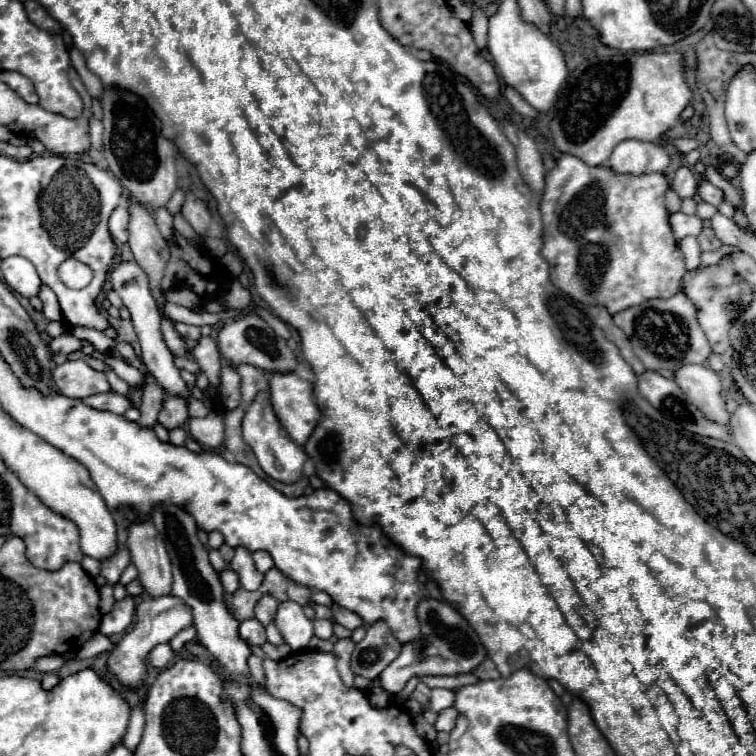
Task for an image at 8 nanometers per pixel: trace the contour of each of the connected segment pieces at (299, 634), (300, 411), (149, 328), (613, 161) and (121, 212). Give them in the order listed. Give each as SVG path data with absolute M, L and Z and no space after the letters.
M281 602L275 626L279 628L285 642L293 648L293 652L299 652L309 646L309 640L313 638L313 622L303 614L303 606L297 602Z
M269 372L269 392L275 416L287 436L295 444L305 444L319 422L311 382L301 380L295 372Z
M121 262L119 266L115 266L111 270L111 284L113 284L113 290L121 296L127 310L131 312L131 322L135 326L135 334L141 344L141 360L143 360L145 368L157 378L157 382L165 388L167 394L179 394L183 398L189 398L191 394L189 394L185 382L181 380L179 370L173 364L173 356L169 352L169 348L163 344L163 336L159 332L159 312L155 308L155 300L151 296L145 272L139 268L137 262Z
M625 140L621 142L607 160L607 168L617 174L649 174L665 172L669 166L669 156L665 148L657 142Z
M119 204L109 218L109 230L115 242L127 242L127 226L129 226L127 204Z

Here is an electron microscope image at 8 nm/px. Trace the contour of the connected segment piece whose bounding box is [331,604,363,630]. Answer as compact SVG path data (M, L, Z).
M333 604L331 610L333 610L333 616L335 616L335 622L339 622L341 626L345 626L349 630L355 630L355 628L363 626L363 620L355 612L351 612L347 608L341 608L339 604Z

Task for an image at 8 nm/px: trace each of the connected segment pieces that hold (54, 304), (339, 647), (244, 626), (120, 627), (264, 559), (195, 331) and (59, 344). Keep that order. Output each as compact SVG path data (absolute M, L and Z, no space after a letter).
M41 286L39 298L43 302L43 314L47 316L47 320L61 320L61 308L59 308L59 302L57 302L55 294L51 292L51 288Z
M341 638L341 640L335 644L335 650L333 650L333 654L335 654L335 658L337 658L337 670L339 670L344 684L347 684L349 688L353 686L353 670L351 670L351 666L349 666L353 648L355 648L355 644L351 642L351 638Z
M249 618L249 620L241 622L239 634L241 634L241 638L243 638L247 644L263 646L263 644L267 642L267 638L265 638L265 628L263 628L263 624L261 624L257 618Z
M127 596L121 602L115 602L113 610L109 614L105 614L103 620L101 620L103 634L105 636L111 636L111 634L123 632L131 624L133 612L135 612L135 598L133 596Z
M259 550L259 552L253 554L253 562L255 562L255 566L257 566L259 572L267 572L267 570L273 568L273 558L267 552L263 552L263 550Z
M177 322L175 328L177 328L177 332L179 332L185 340L193 340L193 342L201 340L201 328L199 328L199 326L187 326L187 324Z
M61 334L59 338L55 338L51 342L51 352L63 352L65 356L75 352L75 350L81 350L83 342L79 338L75 338L73 334Z

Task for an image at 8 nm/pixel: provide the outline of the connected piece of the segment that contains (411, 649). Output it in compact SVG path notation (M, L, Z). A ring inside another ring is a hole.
M423 598L417 604L417 620L421 626L421 638L403 644L399 656L379 674L379 686L389 694L401 692L411 678L457 676L473 672L487 656L477 632L453 604L435 598Z

